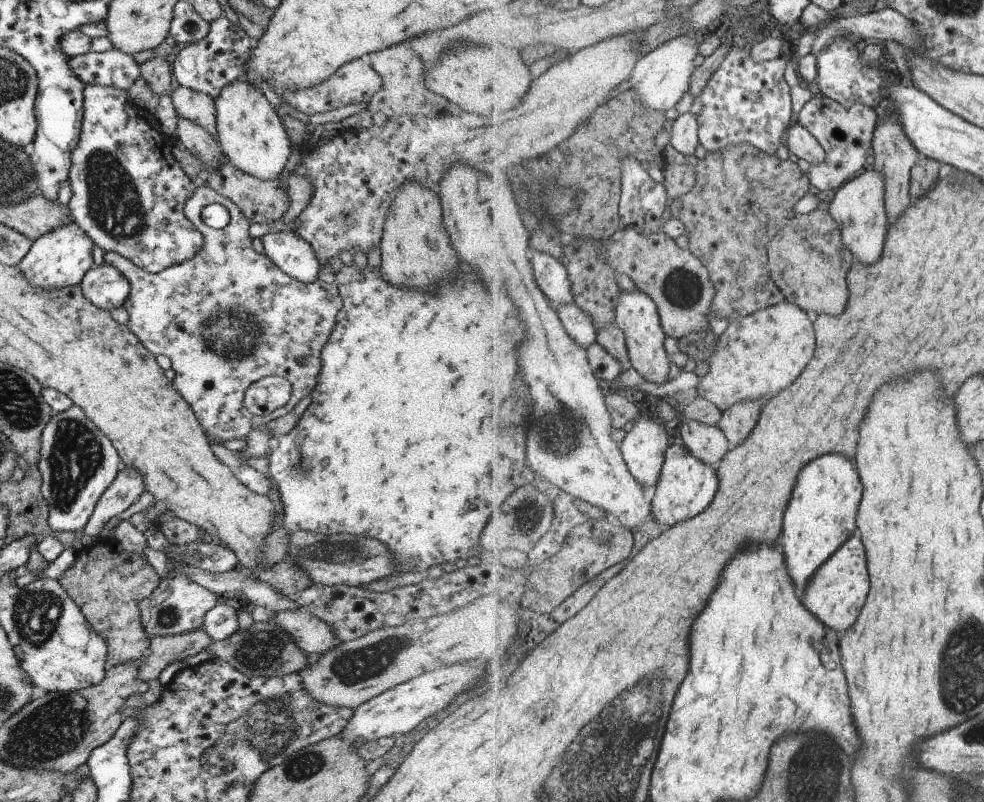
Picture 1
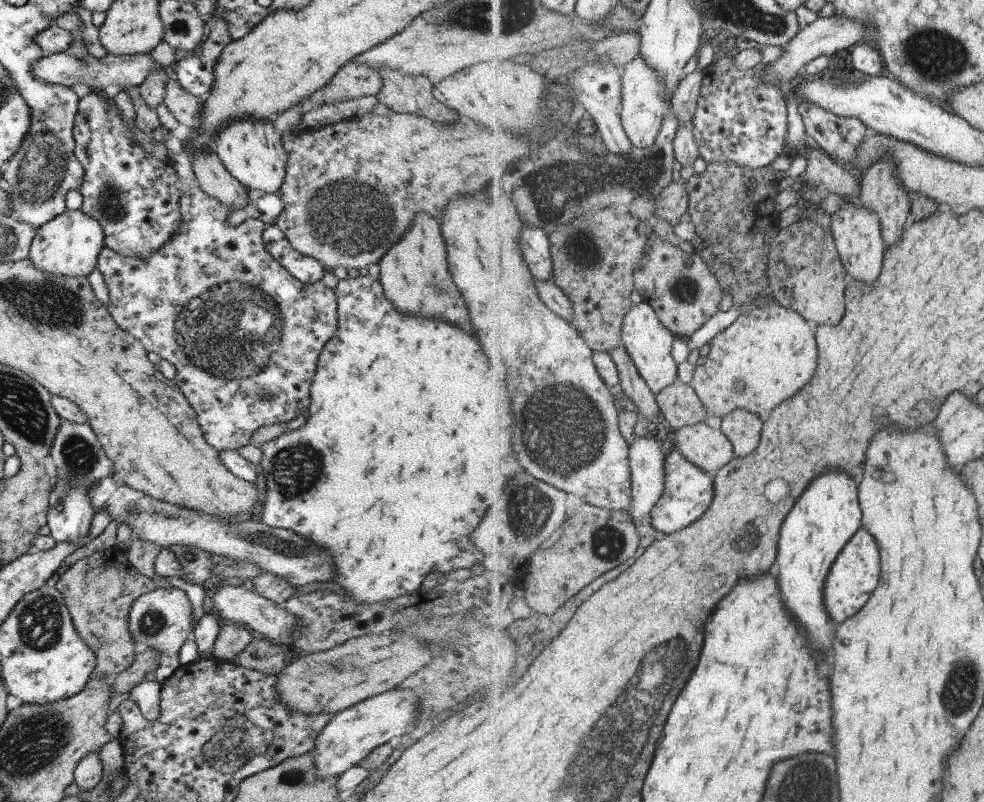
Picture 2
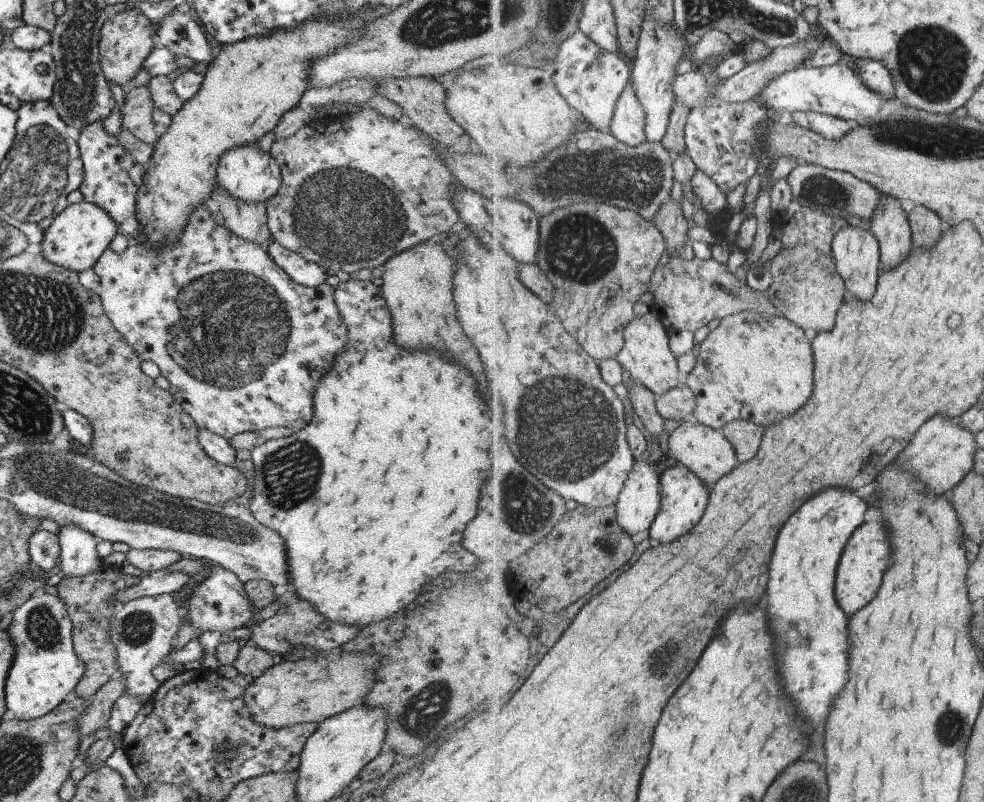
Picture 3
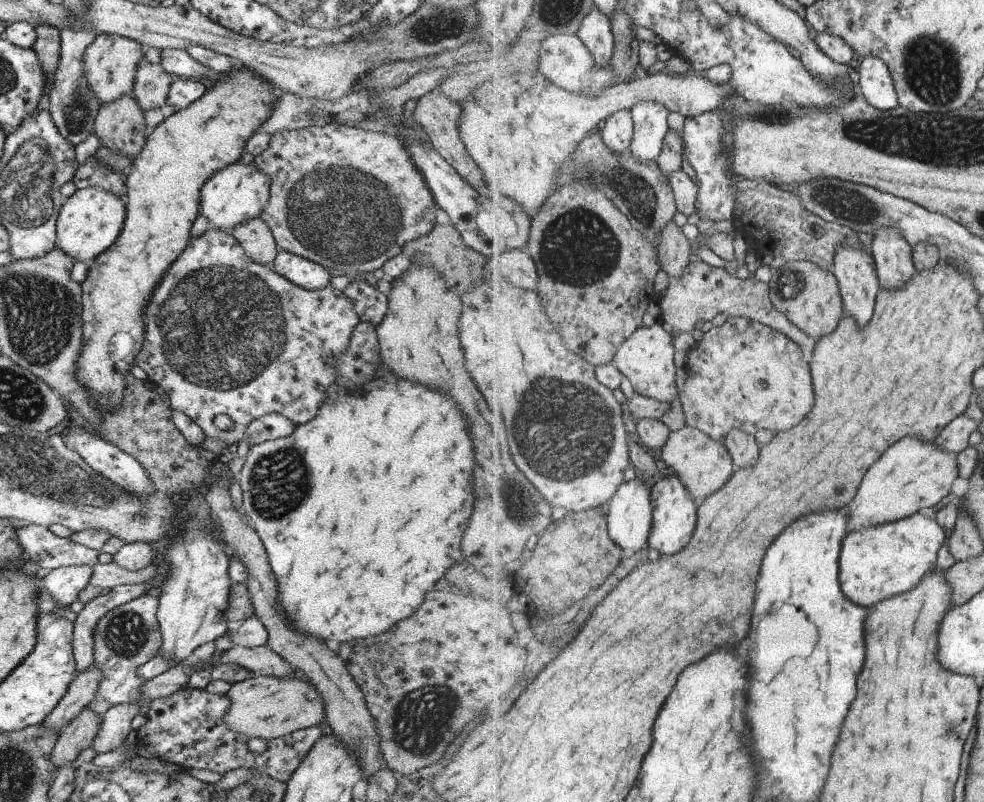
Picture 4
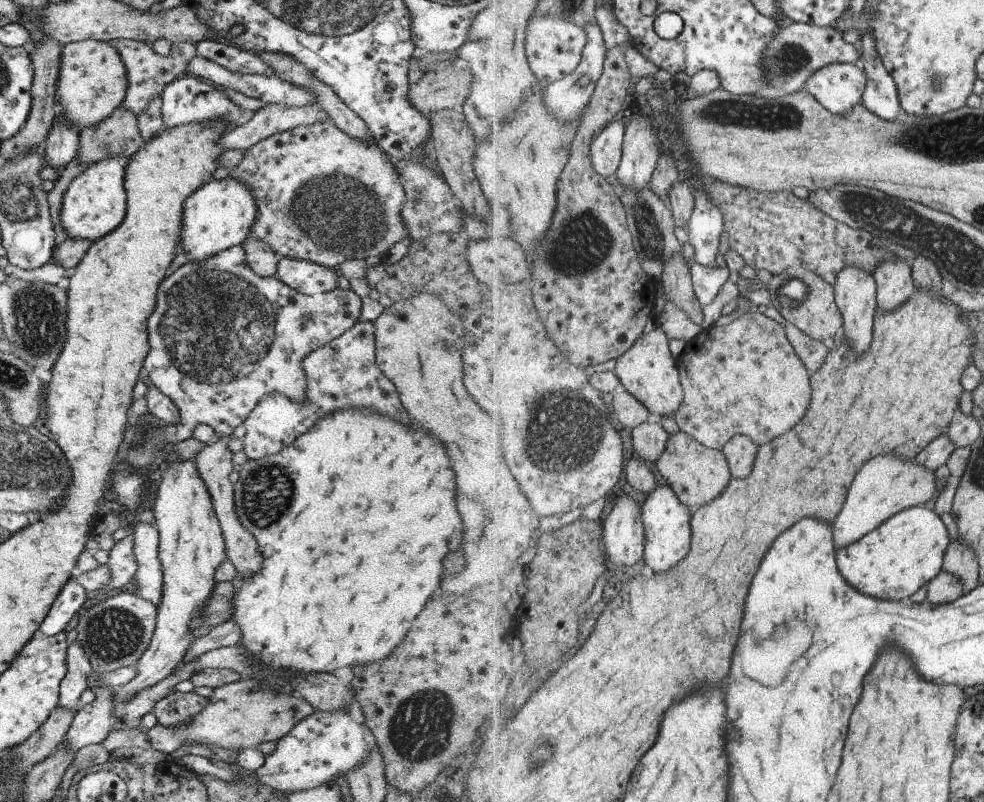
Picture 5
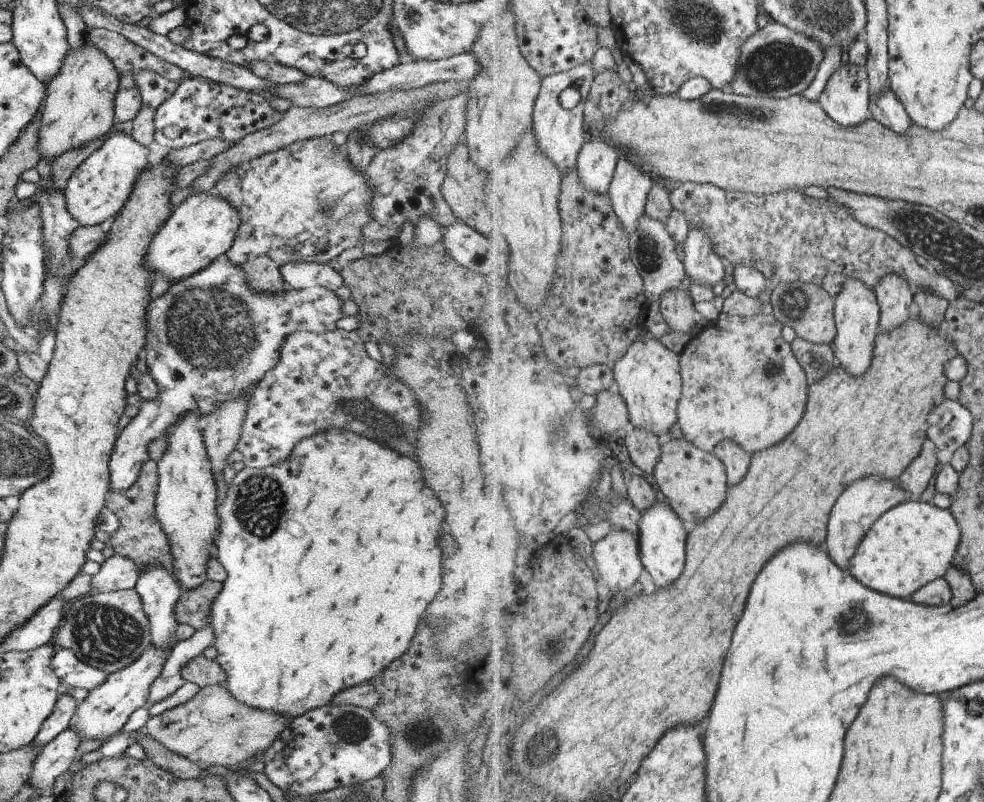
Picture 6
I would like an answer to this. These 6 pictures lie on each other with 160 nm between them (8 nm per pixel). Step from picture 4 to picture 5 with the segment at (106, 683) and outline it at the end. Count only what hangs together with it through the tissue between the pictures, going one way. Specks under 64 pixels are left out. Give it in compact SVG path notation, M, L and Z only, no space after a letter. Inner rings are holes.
M128 591L101 602L88 602L77 617L75 641L83 647L92 672L99 675L133 665L145 652L154 629L156 608L147 599ZM100 687L89 688L94 694L92 702L76 709L66 736L57 746L57 749L71 749L73 752L90 744L101 741L113 730L112 709L113 702L110 692L113 688Z

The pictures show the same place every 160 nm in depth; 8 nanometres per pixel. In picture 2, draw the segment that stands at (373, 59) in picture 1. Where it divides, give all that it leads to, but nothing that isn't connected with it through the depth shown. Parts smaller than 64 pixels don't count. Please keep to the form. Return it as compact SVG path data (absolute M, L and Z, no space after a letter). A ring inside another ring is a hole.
M383 68L378 72L381 88L375 94L376 102L386 106L391 113L423 116L439 126L457 122L457 114L433 98L433 84L423 76L405 76L395 70Z

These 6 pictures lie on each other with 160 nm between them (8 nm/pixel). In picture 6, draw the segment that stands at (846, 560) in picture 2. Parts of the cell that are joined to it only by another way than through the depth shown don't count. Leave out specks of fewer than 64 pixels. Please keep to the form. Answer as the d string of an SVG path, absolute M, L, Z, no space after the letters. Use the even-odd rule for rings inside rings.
M909 500L886 512L874 524L854 554L849 572L873 590L911 599L922 586L946 576L961 540L961 528L949 508Z

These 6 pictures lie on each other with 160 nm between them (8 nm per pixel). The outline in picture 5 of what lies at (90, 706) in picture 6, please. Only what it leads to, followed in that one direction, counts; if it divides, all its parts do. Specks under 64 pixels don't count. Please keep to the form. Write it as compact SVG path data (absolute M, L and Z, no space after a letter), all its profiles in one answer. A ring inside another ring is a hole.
M192 460L171 462L165 469L155 487L155 496L150 511L152 523L158 534L157 560L162 572L162 587L160 601L156 604L156 621L145 652L134 662L135 676L122 687L114 688L110 692L112 702L126 701L134 697L135 693L154 685L162 678L173 672L185 656L193 639L193 630L197 630L203 623L204 606L214 589L215 577L226 564L226 554L221 529L215 516L211 499L203 482L195 470Z

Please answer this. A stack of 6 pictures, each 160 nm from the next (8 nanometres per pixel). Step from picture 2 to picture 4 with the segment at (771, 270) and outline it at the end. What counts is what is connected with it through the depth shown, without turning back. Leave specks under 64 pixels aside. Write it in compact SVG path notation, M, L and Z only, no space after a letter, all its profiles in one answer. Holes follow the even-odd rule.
M808 260L791 261L773 271L770 297L775 305L795 326L815 338L831 334L845 315L840 284L833 270L821 268Z

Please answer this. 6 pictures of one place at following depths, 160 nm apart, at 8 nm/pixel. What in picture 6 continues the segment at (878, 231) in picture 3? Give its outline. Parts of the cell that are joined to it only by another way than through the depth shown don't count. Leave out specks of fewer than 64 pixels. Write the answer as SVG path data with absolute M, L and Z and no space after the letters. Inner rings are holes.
M894 272L883 277L874 291L881 310L881 330L897 329L914 314L915 293L910 289L910 282L900 274Z

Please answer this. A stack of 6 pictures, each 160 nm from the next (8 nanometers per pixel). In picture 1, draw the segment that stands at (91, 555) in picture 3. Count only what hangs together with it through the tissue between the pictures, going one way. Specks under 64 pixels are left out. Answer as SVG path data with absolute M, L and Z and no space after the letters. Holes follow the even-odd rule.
M73 404L64 411L51 413L40 434L36 462L41 477L40 493L48 506L47 522L51 530L79 531L94 511L101 493L111 484L120 466L120 458L107 437Z

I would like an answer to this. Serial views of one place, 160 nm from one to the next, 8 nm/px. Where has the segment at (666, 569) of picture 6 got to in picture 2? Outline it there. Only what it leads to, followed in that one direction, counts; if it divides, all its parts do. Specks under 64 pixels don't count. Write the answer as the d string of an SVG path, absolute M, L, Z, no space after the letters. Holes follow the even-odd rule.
M674 448L666 460L666 489L651 512L652 525L662 534L672 535L691 526L710 509L715 498L715 476L690 463L683 453Z

